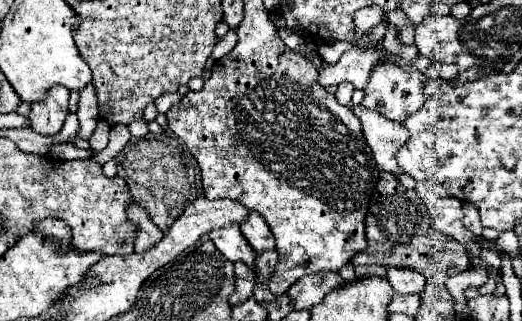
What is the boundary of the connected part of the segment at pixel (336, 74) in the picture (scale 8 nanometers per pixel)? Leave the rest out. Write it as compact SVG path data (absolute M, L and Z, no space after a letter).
M351 47L343 53L343 57L335 65L325 65L319 73L319 83L323 87L331 83L343 83L349 81L357 89L367 87L367 77L371 75L371 69L375 69L375 61L383 61L383 47L369 47L369 49L357 49Z

